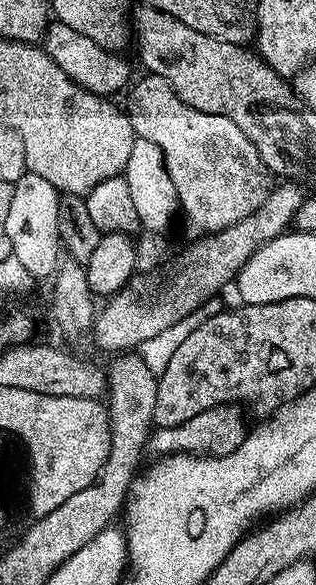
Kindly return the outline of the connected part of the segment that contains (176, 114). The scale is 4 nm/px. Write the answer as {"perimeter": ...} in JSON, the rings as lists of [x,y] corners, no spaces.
{"perimeter":[[[149,72],[143,73],[143,78],[133,83],[130,94],[130,106],[128,105],[128,113],[130,116],[130,123],[134,129],[135,135],[144,140],[150,140],[153,144],[156,144],[163,153],[163,162],[167,166],[168,174],[172,178],[176,192],[178,193],[178,200],[180,203],[181,213],[186,213],[186,218],[194,226],[199,226],[202,232],[220,231],[228,228],[229,225],[234,225],[237,222],[241,222],[245,217],[256,214],[257,209],[264,204],[264,200],[269,196],[272,189],[271,171],[266,169],[265,164],[262,162],[262,157],[256,152],[256,148],[248,136],[244,136],[244,132],[240,132],[240,128],[233,122],[228,114],[209,114],[208,112],[200,112],[196,108],[192,108],[188,104],[184,104],[184,100],[180,100],[180,96],[176,96],[176,92],[168,84],[168,80],[164,80],[164,76],[159,74],[151,74]]]}

